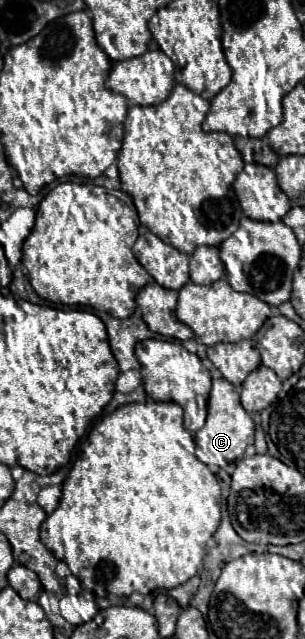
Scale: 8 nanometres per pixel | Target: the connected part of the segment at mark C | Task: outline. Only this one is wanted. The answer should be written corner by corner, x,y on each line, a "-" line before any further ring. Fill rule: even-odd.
213,379
213,389
207,403
207,421
195,433
197,459
201,459
205,465
211,465
211,467
213,465
225,467
243,457
245,447
253,443
253,435
255,435
255,423
239,403
239,389
227,379

